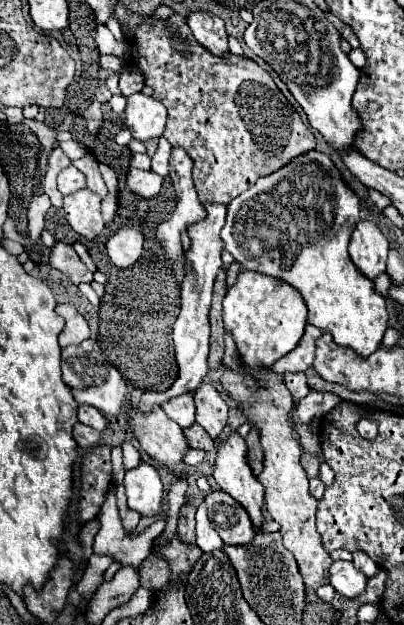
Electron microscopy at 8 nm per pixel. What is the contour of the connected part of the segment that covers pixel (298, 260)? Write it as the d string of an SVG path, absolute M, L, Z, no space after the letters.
M310 150L274 174L258 178L258 182L228 204L226 224L222 228L224 248L246 270L254 270L278 280L284 280L298 290L308 306L308 322L334 336L340 346L354 348L360 356L370 356L388 328L386 298L374 290L374 280L362 278L350 262L348 244L354 224L360 222L360 198L344 182L340 170L328 154Z

